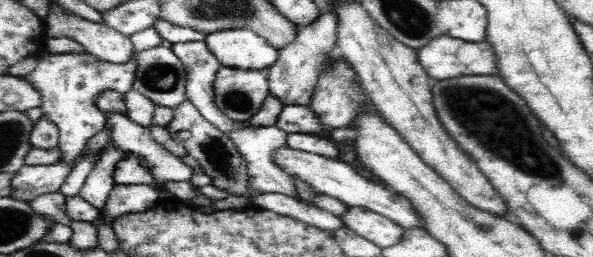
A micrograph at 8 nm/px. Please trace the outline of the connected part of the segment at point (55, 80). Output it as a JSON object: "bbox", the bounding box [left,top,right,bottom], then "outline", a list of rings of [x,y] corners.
{"bbox":[20,54,137,163],"outline":[[[53,54],[38,59],[37,67],[20,77],[34,87],[40,94],[40,105],[44,114],[58,127],[57,148],[60,158],[56,163],[70,163],[88,143],[98,130],[104,128],[107,116],[96,109],[94,96],[102,90],[115,90],[126,94],[133,88],[137,60],[131,58],[128,62],[114,64],[98,61],[94,55]]]}

